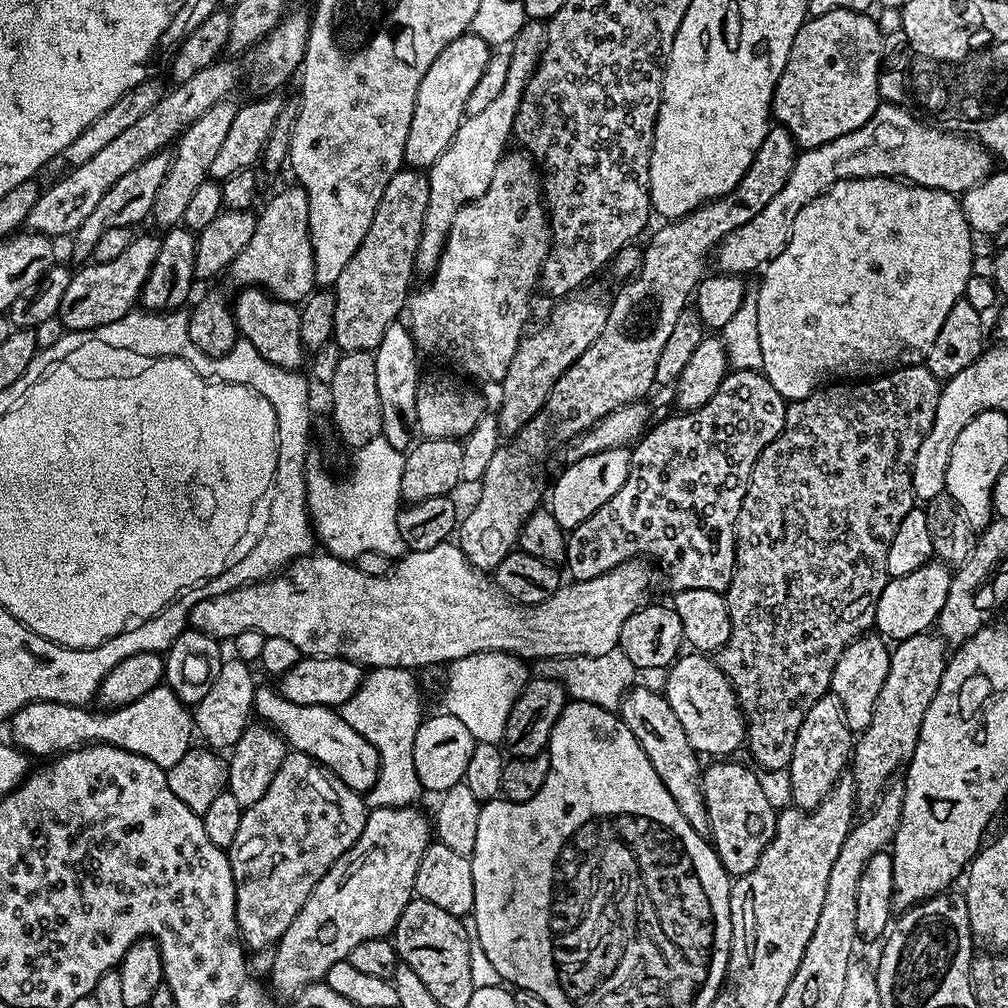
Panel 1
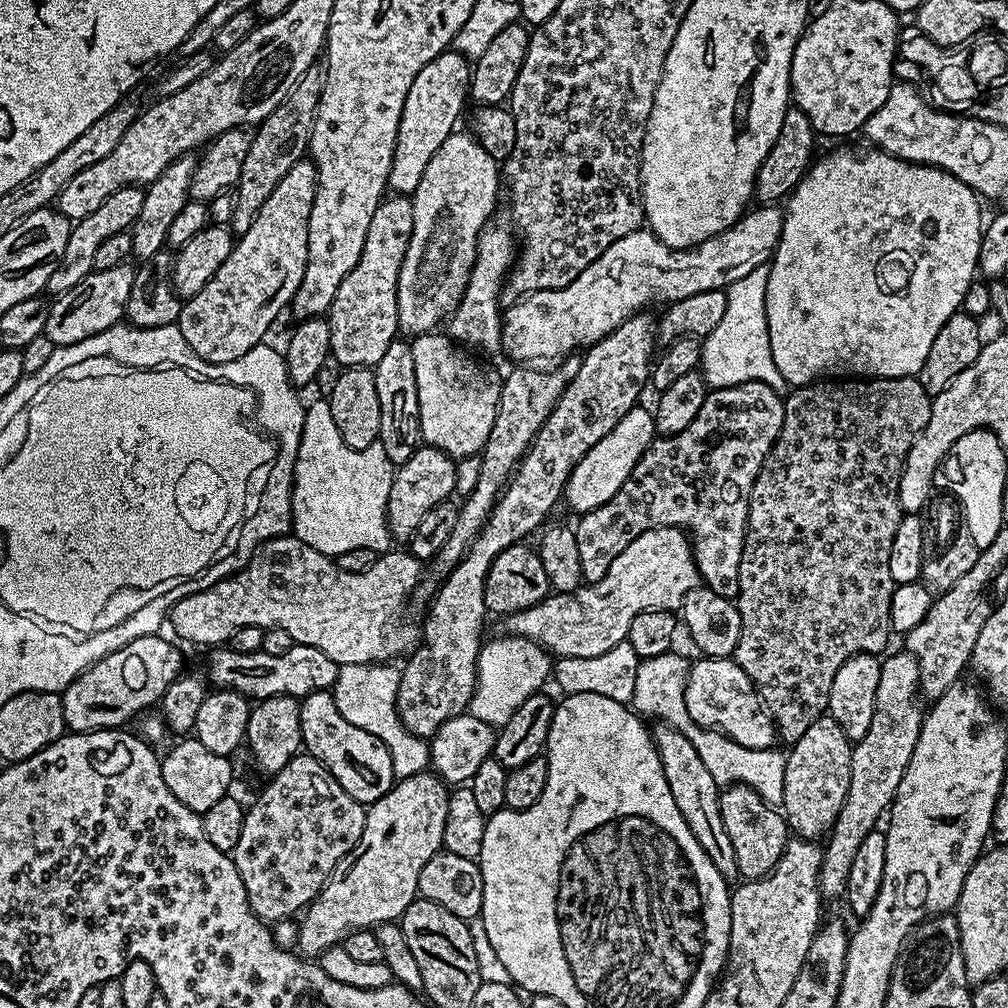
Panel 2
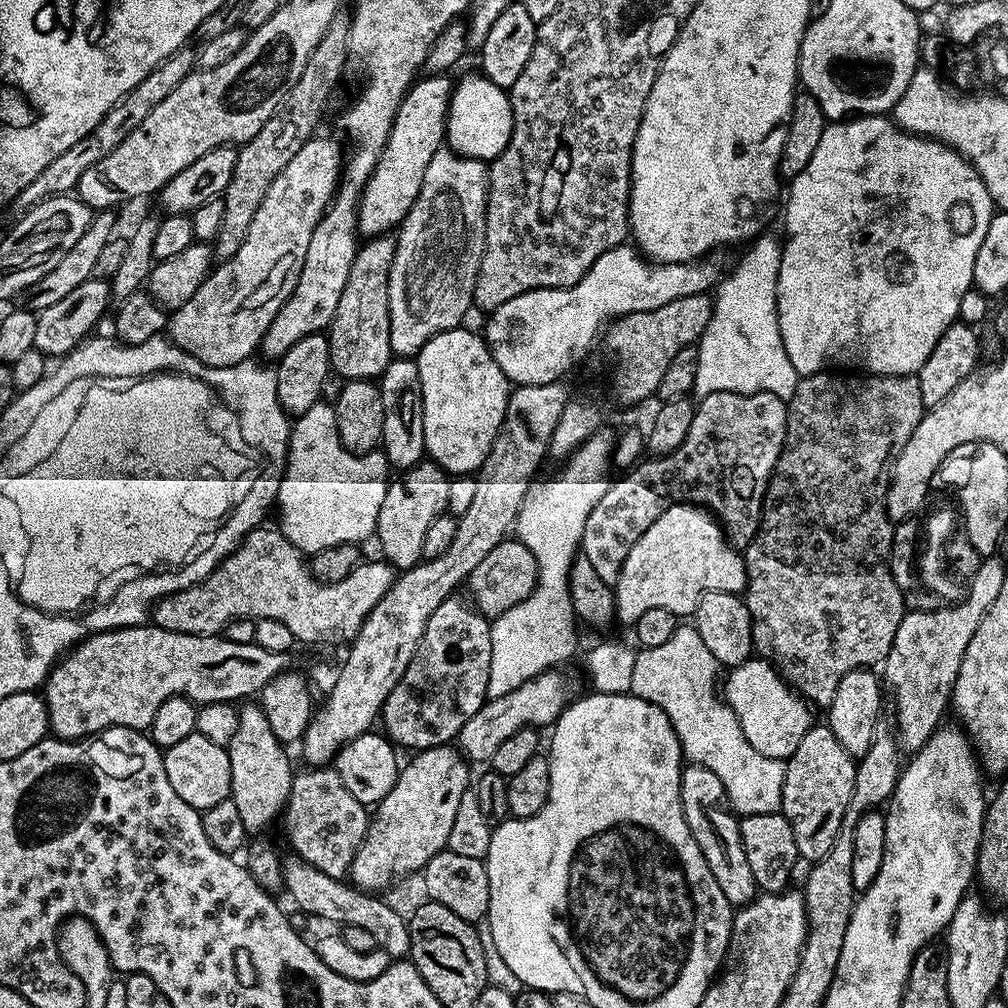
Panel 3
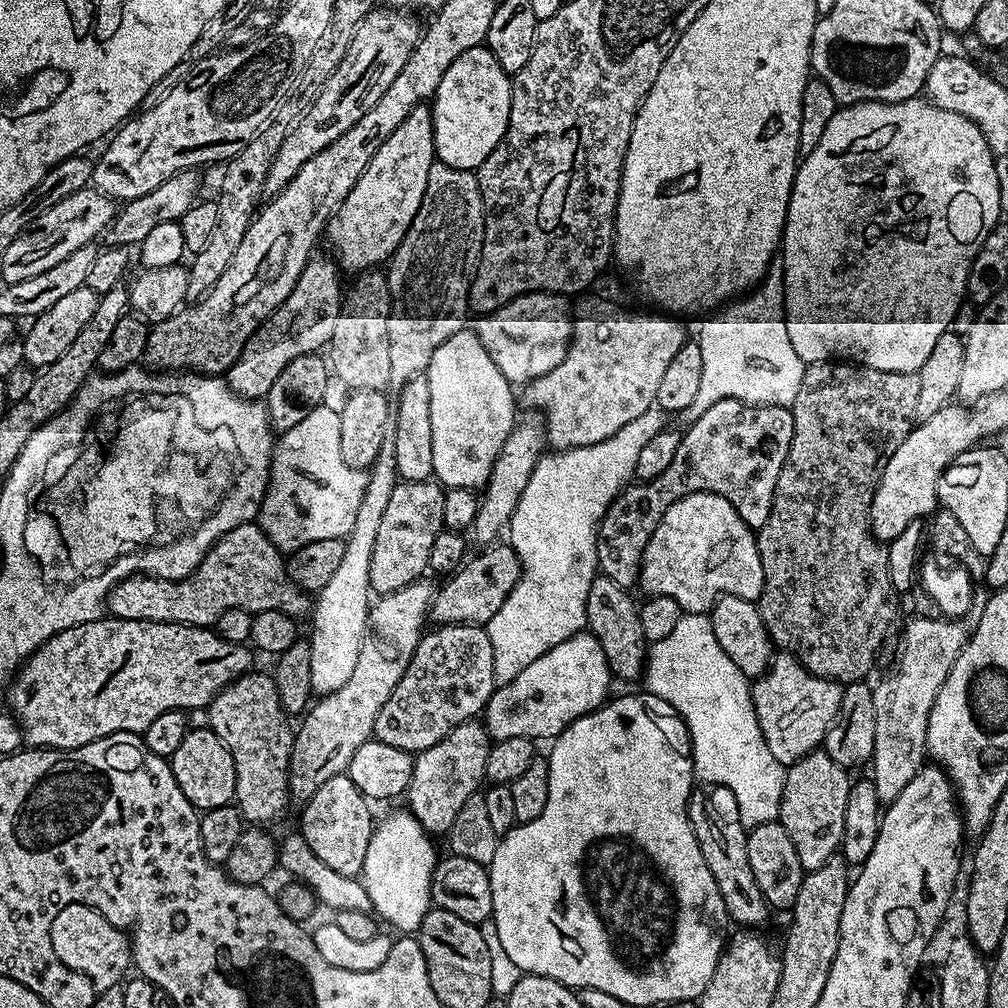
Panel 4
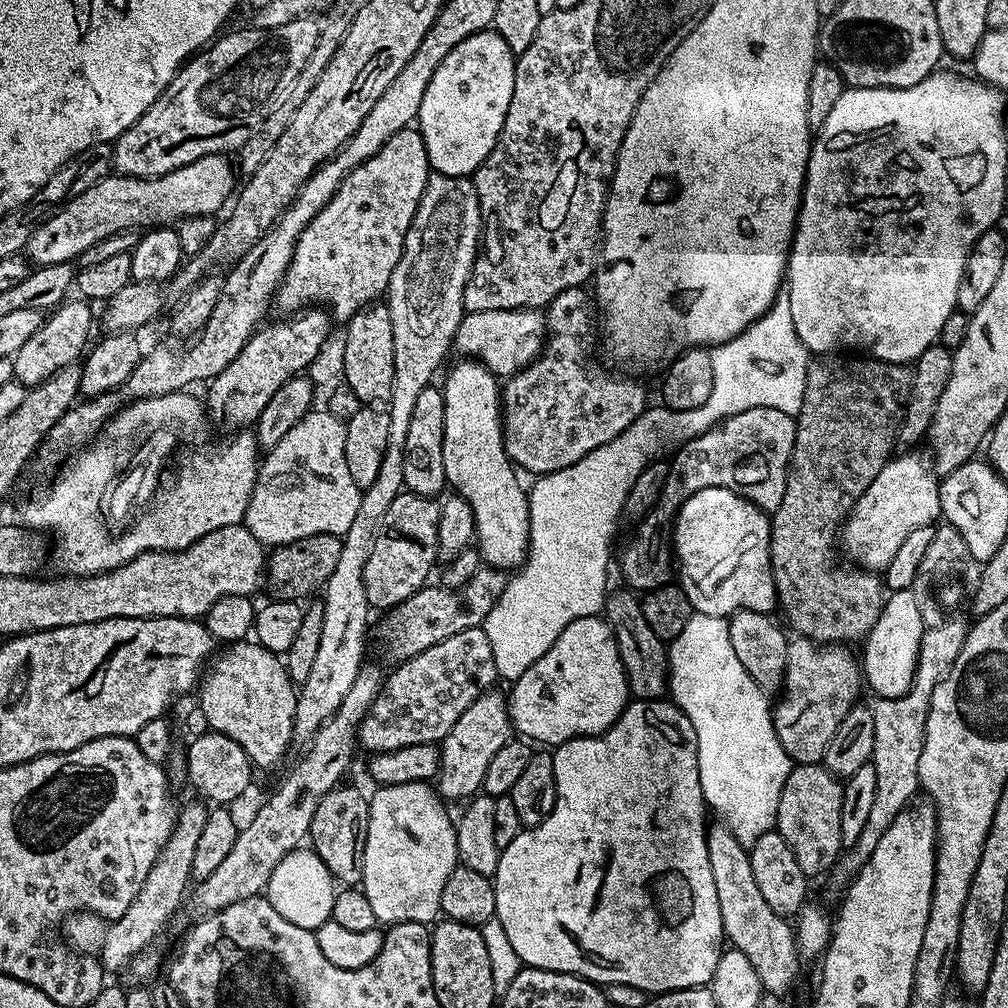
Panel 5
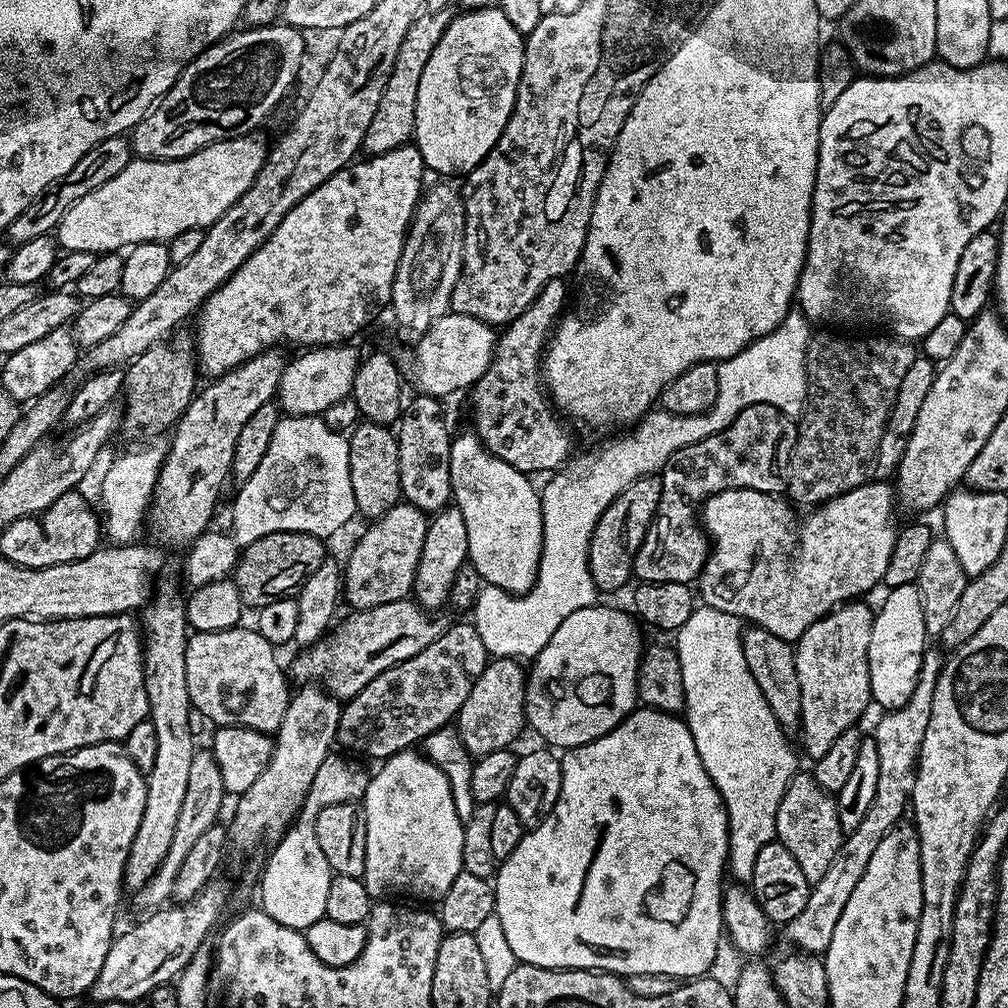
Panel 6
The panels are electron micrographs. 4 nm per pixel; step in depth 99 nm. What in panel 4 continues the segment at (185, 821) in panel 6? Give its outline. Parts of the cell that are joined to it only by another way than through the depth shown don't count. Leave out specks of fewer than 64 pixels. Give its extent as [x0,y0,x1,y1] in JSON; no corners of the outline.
[50,904,133,993]

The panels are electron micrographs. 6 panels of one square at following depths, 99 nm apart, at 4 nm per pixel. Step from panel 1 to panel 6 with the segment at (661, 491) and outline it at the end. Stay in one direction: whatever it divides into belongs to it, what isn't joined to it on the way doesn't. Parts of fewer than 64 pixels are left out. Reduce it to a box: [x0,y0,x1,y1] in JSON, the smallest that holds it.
[632,404,796,585]

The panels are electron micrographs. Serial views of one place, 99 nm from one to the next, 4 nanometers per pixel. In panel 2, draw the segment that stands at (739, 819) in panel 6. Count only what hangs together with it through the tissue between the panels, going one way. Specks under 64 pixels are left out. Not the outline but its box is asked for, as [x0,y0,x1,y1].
[630,650,787,809]

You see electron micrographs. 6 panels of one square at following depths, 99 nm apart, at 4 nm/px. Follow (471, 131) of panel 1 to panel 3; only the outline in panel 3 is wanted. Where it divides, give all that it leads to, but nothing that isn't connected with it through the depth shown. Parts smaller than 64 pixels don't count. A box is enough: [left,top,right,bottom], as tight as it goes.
[388,146,488,358]

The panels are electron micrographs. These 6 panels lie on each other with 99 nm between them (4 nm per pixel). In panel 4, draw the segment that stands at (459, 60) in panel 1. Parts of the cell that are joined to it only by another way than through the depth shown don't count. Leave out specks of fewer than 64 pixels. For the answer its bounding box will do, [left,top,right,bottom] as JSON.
[326,103,436,274]

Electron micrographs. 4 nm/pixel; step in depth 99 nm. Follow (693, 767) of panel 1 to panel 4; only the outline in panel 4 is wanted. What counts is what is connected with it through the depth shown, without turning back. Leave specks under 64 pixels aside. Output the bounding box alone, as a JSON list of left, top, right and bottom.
[688,784,770,930]

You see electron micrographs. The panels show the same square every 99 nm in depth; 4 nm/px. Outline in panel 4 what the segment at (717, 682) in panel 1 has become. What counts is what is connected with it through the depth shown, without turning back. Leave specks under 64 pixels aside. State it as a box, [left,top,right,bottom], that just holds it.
[750,651,845,766]

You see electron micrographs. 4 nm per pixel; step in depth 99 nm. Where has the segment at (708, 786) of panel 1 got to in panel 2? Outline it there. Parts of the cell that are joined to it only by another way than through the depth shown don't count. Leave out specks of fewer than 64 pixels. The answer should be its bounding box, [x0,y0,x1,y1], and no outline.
[720,784,790,881]

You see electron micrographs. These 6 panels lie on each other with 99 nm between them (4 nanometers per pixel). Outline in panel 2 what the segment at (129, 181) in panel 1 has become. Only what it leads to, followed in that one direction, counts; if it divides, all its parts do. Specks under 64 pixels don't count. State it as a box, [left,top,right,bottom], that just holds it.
[46,186,145,298]

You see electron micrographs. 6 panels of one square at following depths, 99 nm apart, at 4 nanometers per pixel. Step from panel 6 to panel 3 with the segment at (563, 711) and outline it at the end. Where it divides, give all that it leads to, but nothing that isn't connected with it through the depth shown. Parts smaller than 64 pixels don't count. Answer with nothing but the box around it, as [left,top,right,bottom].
[458,670,566,761]

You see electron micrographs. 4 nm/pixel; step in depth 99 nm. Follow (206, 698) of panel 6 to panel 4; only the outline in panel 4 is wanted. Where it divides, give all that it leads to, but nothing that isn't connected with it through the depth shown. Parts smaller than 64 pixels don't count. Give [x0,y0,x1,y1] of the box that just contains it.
[208,671,293,826]

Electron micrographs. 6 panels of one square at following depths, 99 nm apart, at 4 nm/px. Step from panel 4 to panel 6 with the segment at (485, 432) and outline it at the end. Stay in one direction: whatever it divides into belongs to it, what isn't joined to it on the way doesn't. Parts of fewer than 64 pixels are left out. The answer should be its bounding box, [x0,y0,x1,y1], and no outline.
[450,430,544,594]

